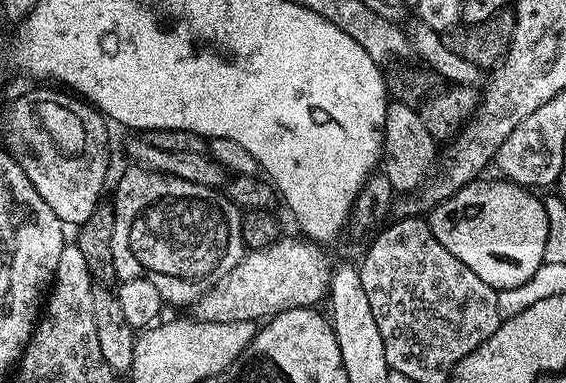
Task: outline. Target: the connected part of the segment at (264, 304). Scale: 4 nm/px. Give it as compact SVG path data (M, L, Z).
M282 236L277 242L268 244L264 248L243 253L236 268L232 268L232 272L228 272L221 280L215 281L214 285L193 303L193 317L199 322L215 322L216 324L232 324L233 322L258 324L285 310L301 306L317 307L318 301L321 298L323 301L330 293L332 262L326 259L326 254L322 251L325 249L319 243L307 240L302 236L297 237L286 238L286 236Z

